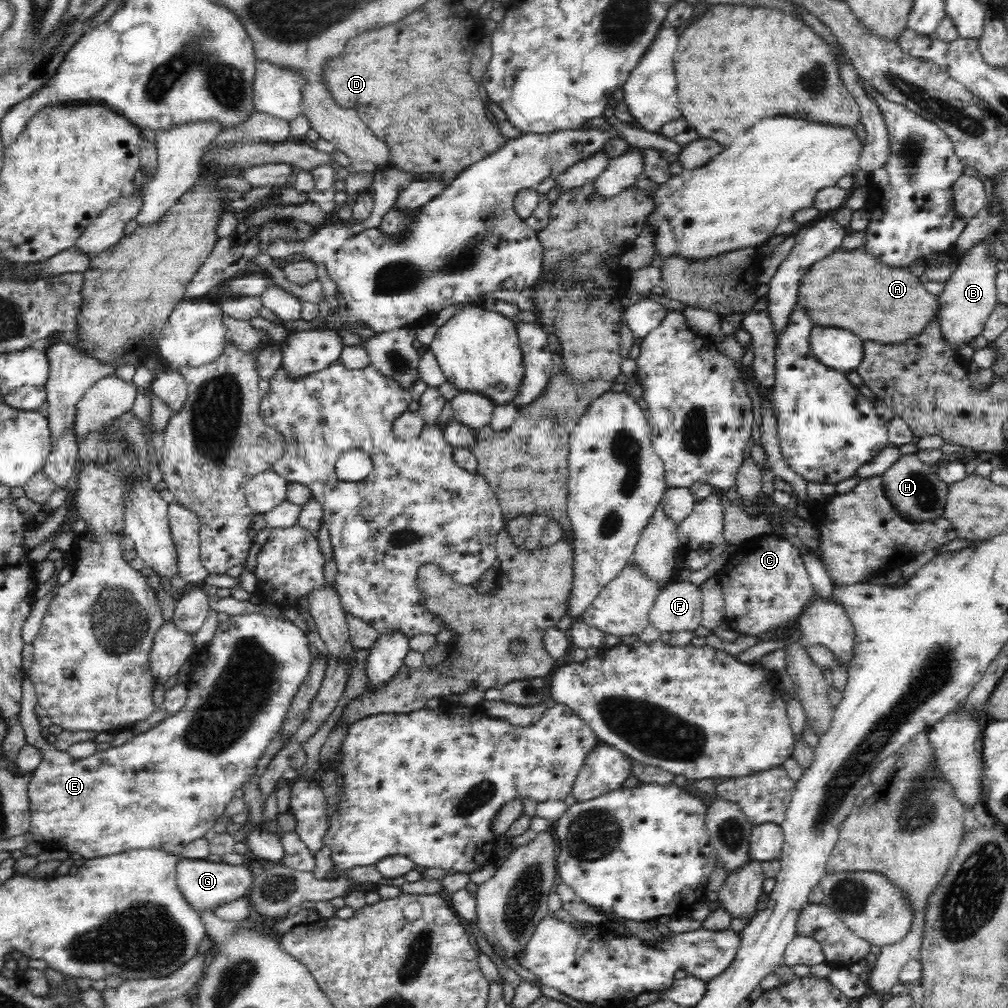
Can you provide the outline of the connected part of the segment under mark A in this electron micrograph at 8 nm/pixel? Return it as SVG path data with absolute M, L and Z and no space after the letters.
M840 246L834 250L834 254L812 264L806 276L802 277L798 286L797 306L810 314L814 326L848 328L850 332L856 332L856 336L860 336L862 340L899 344L920 335L930 320L936 318L939 300L924 289L920 278L912 274L912 268L888 268L886 264L880 264L868 255L864 246L848 252L844 252Z

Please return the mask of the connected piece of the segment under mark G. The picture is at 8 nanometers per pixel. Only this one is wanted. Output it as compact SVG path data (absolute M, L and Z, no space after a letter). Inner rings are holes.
M182 857L176 864L176 878L178 888L182 891L186 902L200 912L208 908L215 911L223 904L247 897L254 875L246 864L229 865L214 858L190 860Z

